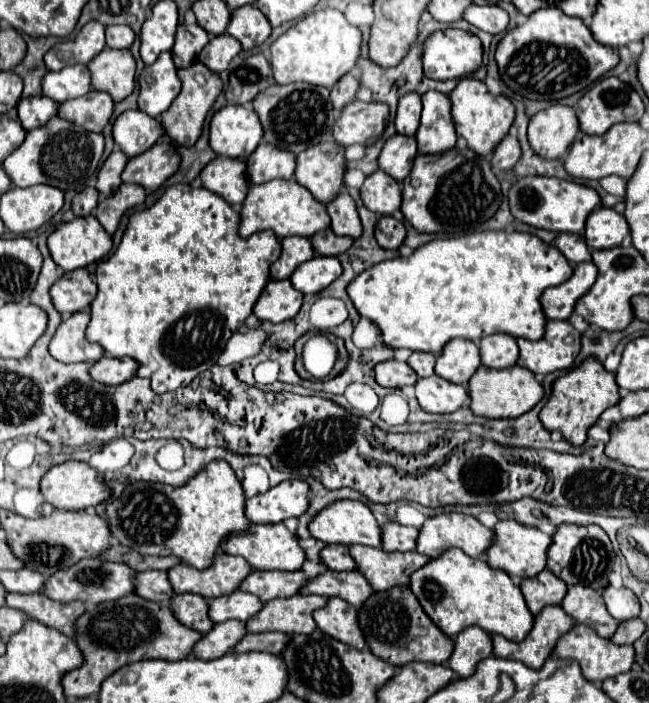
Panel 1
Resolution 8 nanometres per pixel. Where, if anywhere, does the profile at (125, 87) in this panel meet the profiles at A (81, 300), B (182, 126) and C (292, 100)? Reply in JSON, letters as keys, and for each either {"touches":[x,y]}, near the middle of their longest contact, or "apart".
{"A":"apart","B":"apart","C":"apart"}

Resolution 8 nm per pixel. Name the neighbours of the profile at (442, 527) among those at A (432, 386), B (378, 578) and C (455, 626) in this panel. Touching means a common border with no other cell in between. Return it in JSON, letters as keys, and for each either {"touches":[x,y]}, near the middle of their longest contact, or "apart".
{"A":"apart","B":{"touches":[422,554]},"C":{"touches":[461,550]}}

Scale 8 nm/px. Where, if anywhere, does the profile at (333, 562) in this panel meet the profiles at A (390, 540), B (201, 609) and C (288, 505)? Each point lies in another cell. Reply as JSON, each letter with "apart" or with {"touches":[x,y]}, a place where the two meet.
{"A":"apart","B":"apart","C":"apart"}

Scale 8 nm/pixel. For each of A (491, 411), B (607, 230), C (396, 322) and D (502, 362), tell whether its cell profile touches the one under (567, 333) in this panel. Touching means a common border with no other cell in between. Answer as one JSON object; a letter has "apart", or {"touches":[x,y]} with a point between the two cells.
{"A":{"touches":[526,368]},"B":"apart","C":{"touches":[536,340]},"D":{"touches":[518,349]}}

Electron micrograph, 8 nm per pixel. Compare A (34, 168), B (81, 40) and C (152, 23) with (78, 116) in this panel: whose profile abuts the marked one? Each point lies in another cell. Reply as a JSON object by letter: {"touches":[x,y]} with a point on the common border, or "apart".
{"A":{"touches":[79,125]},"B":"apart","C":"apart"}

